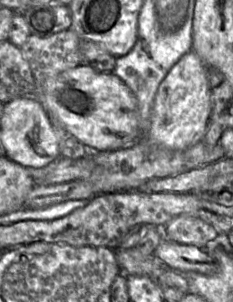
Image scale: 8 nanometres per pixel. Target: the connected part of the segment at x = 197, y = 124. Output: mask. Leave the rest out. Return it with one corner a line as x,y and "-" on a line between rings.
191,50
169,70
157,89
145,135
153,144
183,150
203,139
211,114
212,89
208,81
208,69

